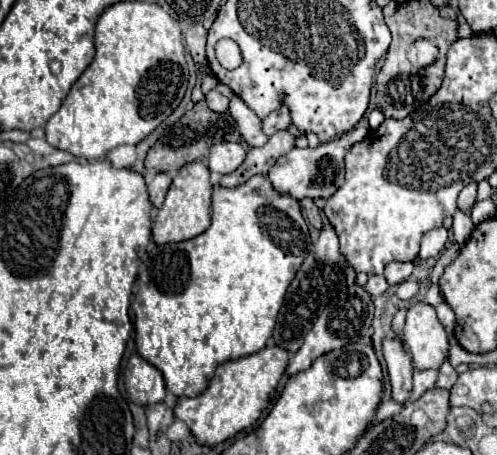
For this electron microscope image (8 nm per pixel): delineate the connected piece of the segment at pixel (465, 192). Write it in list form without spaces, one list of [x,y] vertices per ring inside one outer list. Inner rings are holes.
[[[468,183],[462,191],[460,191],[460,197],[458,197],[458,207],[462,211],[468,211],[476,201],[476,183]]]

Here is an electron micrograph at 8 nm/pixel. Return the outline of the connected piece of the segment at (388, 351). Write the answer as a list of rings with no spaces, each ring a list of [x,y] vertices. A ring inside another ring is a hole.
[[[396,337],[384,339],[384,359],[390,373],[392,383],[392,397],[398,403],[406,403],[410,391],[412,391],[412,359],[404,347],[402,341]]]

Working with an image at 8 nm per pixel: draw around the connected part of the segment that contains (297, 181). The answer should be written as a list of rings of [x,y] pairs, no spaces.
[[[358,125],[358,127],[354,127],[354,131],[348,131],[346,135],[332,139],[328,143],[320,143],[314,149],[312,147],[308,147],[308,149],[296,147],[294,151],[290,151],[288,155],[278,159],[278,163],[268,173],[268,179],[276,191],[290,193],[298,201],[304,197],[328,199],[344,183],[344,155],[346,155],[346,151],[352,145],[360,143],[366,137],[366,133],[368,133],[368,129]]]

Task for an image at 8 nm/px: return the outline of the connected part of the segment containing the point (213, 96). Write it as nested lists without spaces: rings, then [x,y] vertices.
[[[212,89],[212,91],[206,95],[206,103],[208,103],[208,107],[210,107],[212,111],[216,111],[216,113],[224,113],[224,111],[228,109],[230,99],[224,97],[224,95],[220,95],[216,89]]]

